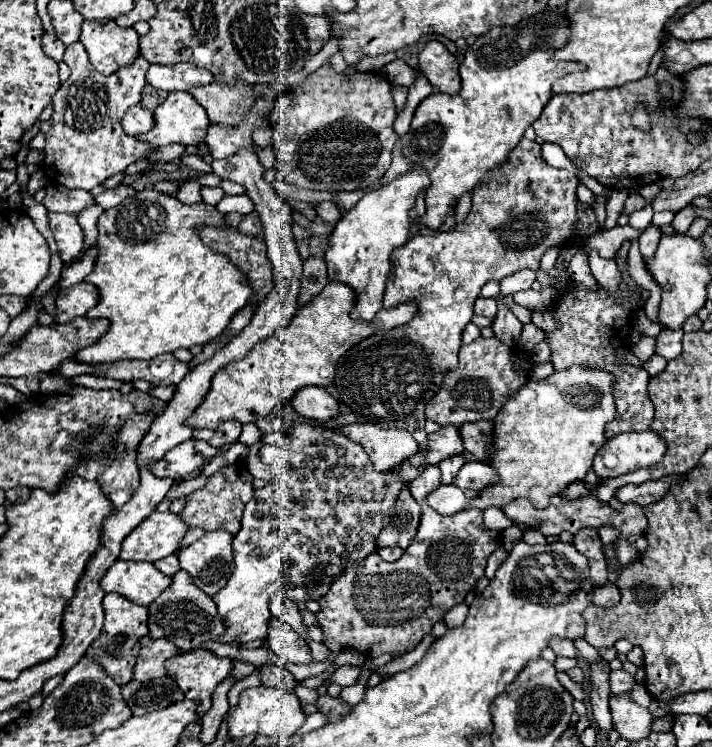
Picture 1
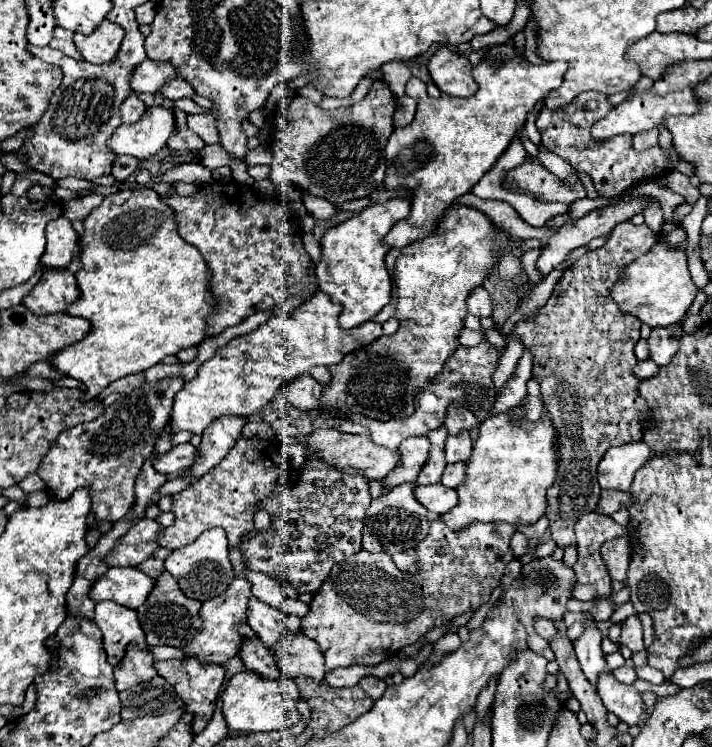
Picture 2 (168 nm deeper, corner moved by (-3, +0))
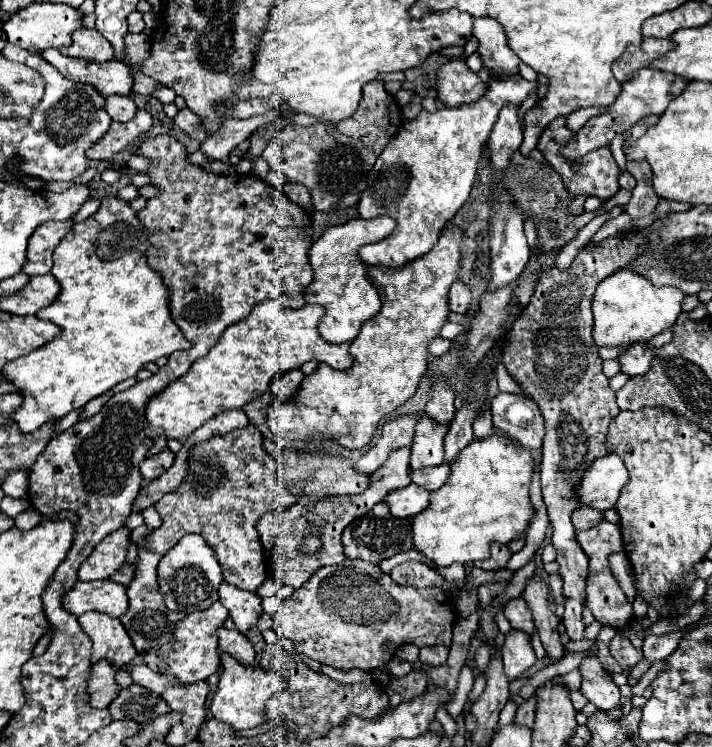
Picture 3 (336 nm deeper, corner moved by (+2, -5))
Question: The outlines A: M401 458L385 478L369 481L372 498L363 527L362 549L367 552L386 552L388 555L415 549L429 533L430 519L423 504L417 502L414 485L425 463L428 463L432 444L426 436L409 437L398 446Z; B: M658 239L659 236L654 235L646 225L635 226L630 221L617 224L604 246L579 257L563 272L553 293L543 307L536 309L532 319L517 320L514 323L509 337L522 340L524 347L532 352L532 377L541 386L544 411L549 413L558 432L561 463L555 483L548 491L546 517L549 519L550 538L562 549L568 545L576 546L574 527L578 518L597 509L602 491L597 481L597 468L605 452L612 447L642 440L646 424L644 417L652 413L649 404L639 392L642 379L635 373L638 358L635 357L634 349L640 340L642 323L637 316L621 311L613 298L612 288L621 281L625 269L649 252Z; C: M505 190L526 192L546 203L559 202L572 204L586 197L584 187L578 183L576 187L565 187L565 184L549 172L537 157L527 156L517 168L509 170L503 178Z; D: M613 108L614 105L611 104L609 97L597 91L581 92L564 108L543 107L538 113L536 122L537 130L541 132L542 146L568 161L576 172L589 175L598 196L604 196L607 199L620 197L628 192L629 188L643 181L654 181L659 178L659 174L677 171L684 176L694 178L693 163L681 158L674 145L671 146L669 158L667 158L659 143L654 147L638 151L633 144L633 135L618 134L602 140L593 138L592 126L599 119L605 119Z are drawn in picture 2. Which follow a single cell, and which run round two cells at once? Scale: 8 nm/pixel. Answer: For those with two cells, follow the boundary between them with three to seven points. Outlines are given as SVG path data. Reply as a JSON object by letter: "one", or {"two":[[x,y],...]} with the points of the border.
{"A":{"two":[[413,484],[409,482],[398,483],[388,492],[372,499]]},"B":"one","C":"one","D":"one"}

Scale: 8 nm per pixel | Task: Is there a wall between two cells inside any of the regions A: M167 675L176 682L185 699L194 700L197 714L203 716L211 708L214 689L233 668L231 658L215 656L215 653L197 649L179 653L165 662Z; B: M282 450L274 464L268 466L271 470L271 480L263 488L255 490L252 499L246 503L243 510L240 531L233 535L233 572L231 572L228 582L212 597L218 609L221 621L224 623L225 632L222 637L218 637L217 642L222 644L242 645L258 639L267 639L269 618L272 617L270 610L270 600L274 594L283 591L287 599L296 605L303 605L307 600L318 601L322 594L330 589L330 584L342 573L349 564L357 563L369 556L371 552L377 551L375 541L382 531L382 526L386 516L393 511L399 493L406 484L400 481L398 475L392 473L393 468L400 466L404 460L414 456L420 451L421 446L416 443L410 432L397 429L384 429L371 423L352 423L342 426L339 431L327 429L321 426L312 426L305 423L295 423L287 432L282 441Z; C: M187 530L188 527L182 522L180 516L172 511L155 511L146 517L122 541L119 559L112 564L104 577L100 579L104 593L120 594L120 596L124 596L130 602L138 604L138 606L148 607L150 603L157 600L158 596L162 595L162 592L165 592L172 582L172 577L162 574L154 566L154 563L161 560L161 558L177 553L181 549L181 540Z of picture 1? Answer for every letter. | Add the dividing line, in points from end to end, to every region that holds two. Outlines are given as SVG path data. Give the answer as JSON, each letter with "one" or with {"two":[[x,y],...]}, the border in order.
{"A":"one","B":{"two":[[338,431],[361,446],[375,469],[378,471],[391,471]]},"C":{"two":[[119,559],[142,560],[153,563]]}}

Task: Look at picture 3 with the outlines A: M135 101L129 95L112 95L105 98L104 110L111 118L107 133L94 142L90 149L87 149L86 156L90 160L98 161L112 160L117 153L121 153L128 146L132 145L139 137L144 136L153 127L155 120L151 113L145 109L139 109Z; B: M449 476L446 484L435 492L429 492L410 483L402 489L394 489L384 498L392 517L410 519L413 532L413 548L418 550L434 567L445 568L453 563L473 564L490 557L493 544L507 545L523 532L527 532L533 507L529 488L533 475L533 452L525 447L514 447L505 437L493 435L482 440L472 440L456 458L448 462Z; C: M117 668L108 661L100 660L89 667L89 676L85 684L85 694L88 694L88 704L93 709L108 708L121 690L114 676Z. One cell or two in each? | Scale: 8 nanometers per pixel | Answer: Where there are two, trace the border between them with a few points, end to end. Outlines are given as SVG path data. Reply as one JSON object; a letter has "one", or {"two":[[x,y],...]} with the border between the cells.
{"A":{"two":[[138,108],[131,119],[124,122],[111,122]]},"B":{"two":[[430,492],[427,505],[409,518]]},"C":"one"}

